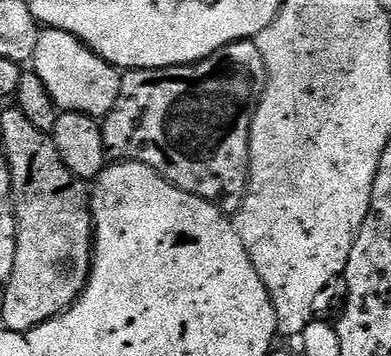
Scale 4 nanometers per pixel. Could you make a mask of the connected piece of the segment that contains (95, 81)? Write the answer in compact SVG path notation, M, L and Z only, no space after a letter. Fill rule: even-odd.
M44 27L37 34L32 71L39 74L60 111L79 112L104 119L115 106L122 89L122 73L91 51L77 36L58 28Z

